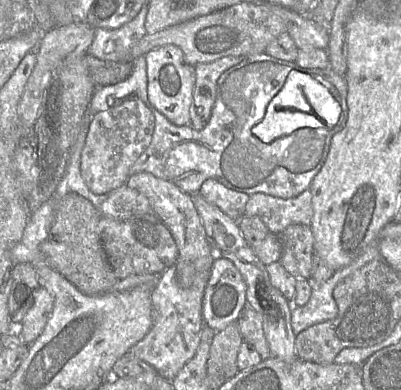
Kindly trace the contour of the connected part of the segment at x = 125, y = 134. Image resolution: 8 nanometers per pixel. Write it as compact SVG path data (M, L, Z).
M138 98L123 101L120 106L97 112L90 122L81 152L81 174L94 194L109 194L126 185L130 168L149 146L155 119L144 102Z

